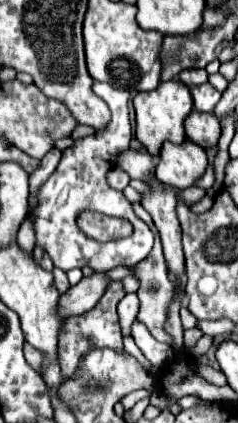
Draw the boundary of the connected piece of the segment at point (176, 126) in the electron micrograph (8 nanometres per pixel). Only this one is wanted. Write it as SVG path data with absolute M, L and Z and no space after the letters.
M175 79L159 83L157 89L149 91L149 93L139 93L133 99L133 105L135 105L135 113L137 113L137 117L135 117L135 137L141 141L141 145L145 145L145 149L153 157L159 157L159 151L161 151L165 141L171 141L175 145L185 141L183 121L193 111L193 99L191 99L187 85L183 85Z

